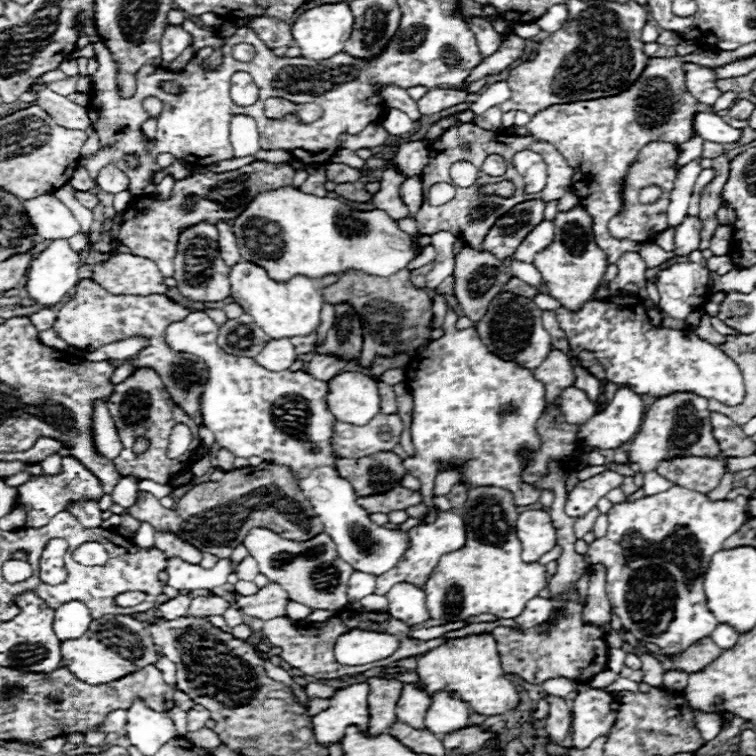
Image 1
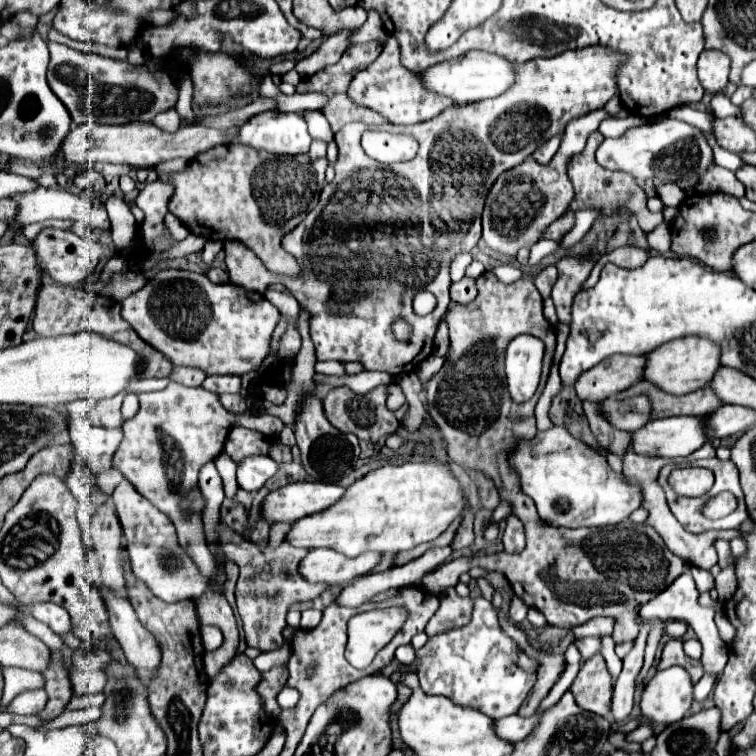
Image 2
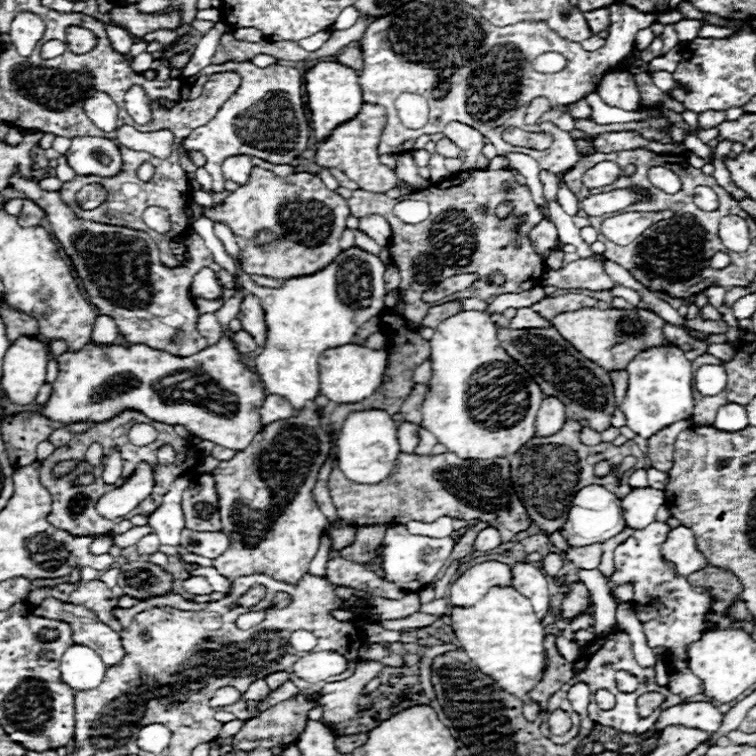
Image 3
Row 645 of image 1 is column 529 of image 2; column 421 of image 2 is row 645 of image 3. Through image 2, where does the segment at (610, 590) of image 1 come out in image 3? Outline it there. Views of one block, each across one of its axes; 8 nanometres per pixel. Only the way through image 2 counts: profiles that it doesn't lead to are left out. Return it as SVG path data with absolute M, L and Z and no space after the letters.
M652 522L652 526L644 530L636 530L628 540L624 540L614 550L614 566L616 572L610 576L612 582L624 584L634 582L634 610L644 626L644 634L648 640L648 646L666 646L666 658L668 666L672 668L672 682L668 682L668 688L676 694L680 694L684 700L692 698L696 694L702 694L704 686L700 678L692 674L688 668L688 654L686 646L700 640L704 634L704 618L710 608L710 594L704 590L690 588L688 580L682 576L672 574L672 566L662 562L660 548L666 540L671 528L666 522Z

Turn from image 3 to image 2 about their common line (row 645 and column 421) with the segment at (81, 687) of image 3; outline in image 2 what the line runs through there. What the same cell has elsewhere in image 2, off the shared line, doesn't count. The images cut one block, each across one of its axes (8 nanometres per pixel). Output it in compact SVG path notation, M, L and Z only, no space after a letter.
M470 50L458 58L440 62L434 68L420 72L418 76L422 82L426 82L426 88L432 88L442 96L450 96L456 104L470 104L486 98L496 98L502 92L506 92L516 80L512 62L508 62L504 56L482 52L482 50Z

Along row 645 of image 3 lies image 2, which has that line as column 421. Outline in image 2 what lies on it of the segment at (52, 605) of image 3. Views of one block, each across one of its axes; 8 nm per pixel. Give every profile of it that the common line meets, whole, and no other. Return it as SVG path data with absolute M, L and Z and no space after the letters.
M388 36L382 54L366 70L356 74L356 78L350 84L348 94L354 102L380 112L394 124L418 124L418 122L430 120L452 104L450 98L438 96L436 92L428 90L414 72L410 72L402 66L400 44L394 36Z

